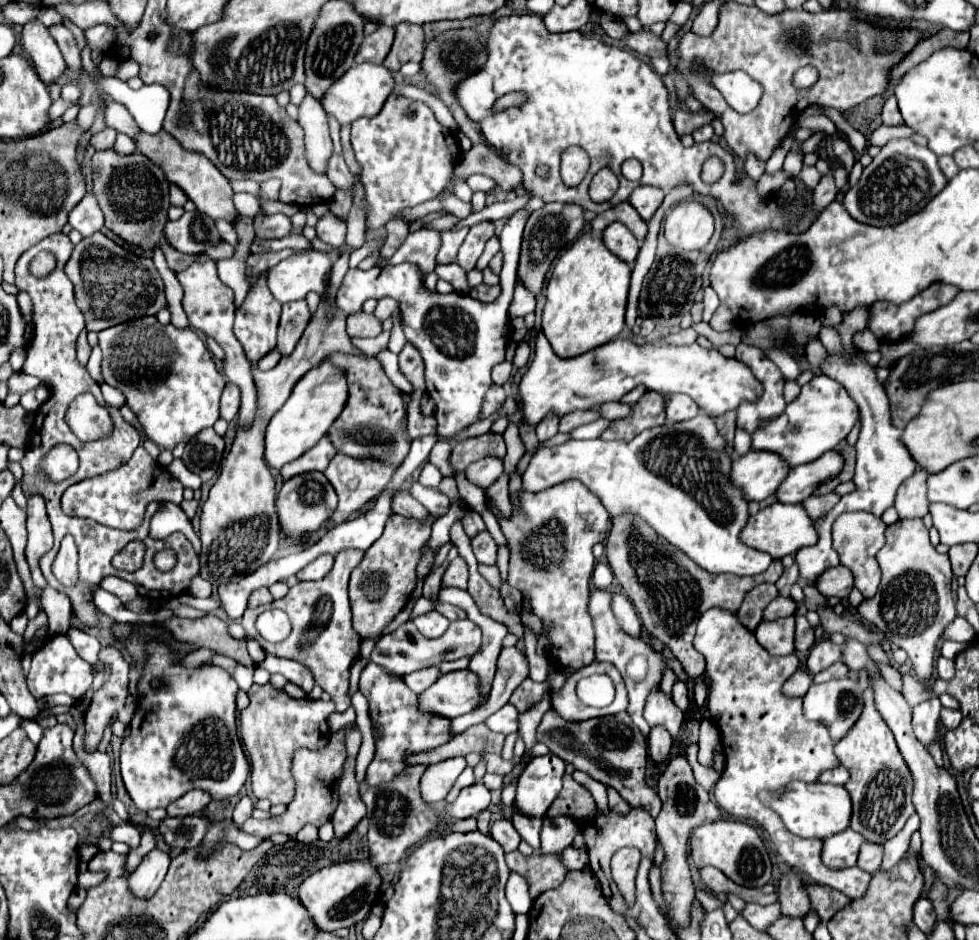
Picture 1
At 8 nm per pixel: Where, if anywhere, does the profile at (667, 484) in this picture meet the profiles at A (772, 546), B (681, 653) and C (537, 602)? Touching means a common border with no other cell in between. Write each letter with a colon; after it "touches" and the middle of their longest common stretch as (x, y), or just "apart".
A: touches (749, 545)
B: touches (684, 552)
C: touches (582, 483)

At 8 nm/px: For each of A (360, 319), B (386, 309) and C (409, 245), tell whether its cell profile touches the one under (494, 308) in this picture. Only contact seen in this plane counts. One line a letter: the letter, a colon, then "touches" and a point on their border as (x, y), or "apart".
A: touches (353, 313)
B: touches (393, 298)
C: touches (401, 263)

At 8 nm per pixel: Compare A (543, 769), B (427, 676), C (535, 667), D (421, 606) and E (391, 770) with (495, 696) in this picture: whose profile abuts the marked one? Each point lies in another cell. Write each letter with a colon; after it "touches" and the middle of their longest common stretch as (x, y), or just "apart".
A: apart
B: apart
C: touches (528, 664)
D: apart
E: touches (450, 727)

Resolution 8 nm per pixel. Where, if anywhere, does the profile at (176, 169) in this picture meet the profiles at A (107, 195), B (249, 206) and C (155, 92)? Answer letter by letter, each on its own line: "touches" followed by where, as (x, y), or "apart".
A: touches (155, 164)
B: touches (234, 204)
C: touches (150, 133)

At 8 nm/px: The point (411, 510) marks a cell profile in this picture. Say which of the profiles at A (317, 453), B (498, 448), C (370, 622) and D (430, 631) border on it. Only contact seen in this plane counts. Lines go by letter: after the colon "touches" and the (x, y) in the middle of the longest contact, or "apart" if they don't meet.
A: apart
B: apart
C: touches (412, 517)
D: apart

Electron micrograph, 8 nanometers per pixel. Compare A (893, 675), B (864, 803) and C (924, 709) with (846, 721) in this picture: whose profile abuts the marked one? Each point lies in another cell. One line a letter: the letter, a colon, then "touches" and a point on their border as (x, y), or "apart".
A: apart
B: touches (855, 719)
C: apart

